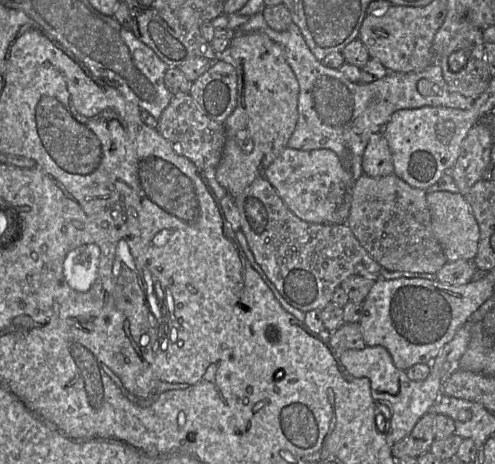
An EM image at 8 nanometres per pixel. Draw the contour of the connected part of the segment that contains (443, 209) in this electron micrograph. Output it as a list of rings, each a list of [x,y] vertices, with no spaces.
[[[447,191],[426,192],[434,236],[441,245],[448,262],[460,259],[473,261],[479,241],[479,226],[471,212],[468,202],[461,193]]]

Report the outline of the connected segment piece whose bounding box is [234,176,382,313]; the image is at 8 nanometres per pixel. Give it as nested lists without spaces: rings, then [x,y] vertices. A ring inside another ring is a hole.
[[[258,177],[235,198],[245,235],[256,263],[282,298],[302,311],[323,310],[336,288],[350,276],[380,278],[381,266],[345,224],[315,224],[293,214],[264,177]]]

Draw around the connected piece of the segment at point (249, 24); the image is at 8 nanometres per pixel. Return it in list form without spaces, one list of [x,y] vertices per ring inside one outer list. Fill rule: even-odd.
[[[262,12],[252,17],[230,14],[227,29],[237,34],[262,33],[278,43],[291,67],[298,85],[298,120],[288,140],[287,148],[302,151],[329,149],[334,151],[353,177],[353,183],[363,174],[362,157],[370,137],[381,132],[394,112],[401,109],[424,106],[444,106],[461,110],[469,109],[474,99],[451,92],[440,65],[434,63],[421,72],[389,72],[371,83],[353,83],[338,69],[324,66],[308,48],[299,28],[291,23],[286,31],[272,30],[264,20]],[[425,79],[433,84],[434,95],[423,96],[417,90],[417,83]]]

